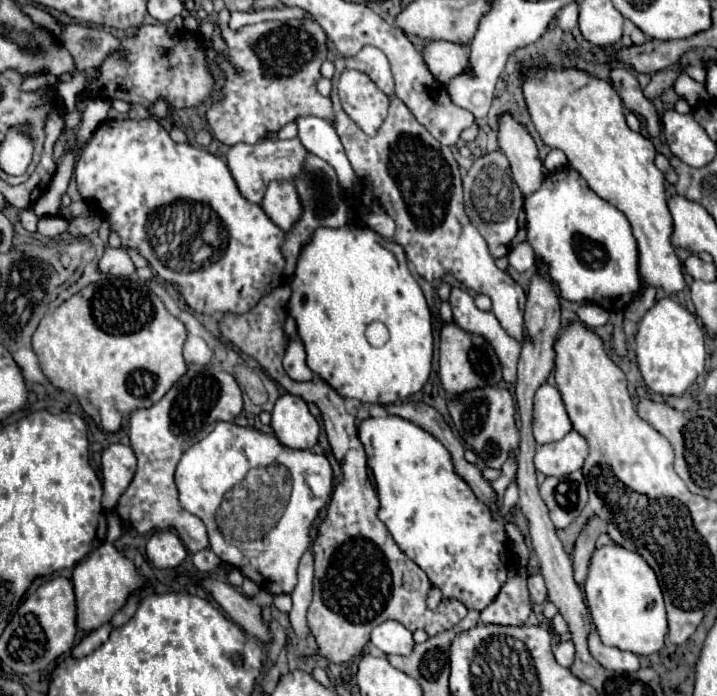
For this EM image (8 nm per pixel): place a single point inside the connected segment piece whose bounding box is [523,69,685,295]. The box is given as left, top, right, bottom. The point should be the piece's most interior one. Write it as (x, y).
(583, 116)

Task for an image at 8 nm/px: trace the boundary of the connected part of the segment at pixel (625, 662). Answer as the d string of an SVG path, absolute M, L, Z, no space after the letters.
M595 631L589 635L589 651L605 669L611 669L611 671L633 673L633 671L637 671L641 667L637 655L633 655L629 651L619 651L615 647L603 645Z

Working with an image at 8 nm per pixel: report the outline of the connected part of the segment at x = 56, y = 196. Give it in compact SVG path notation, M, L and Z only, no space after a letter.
M67 153L61 161L61 165L55 171L55 177L49 185L49 189L41 195L41 199L33 205L33 211L37 217L55 217L59 213L61 207L61 197L67 191L71 173L73 173L73 165L75 165L75 153Z

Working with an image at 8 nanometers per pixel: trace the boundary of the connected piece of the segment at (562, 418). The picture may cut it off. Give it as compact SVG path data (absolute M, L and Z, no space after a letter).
M545 383L535 393L533 409L533 435L539 445L563 439L571 431L571 421L567 417L561 393L555 385Z

